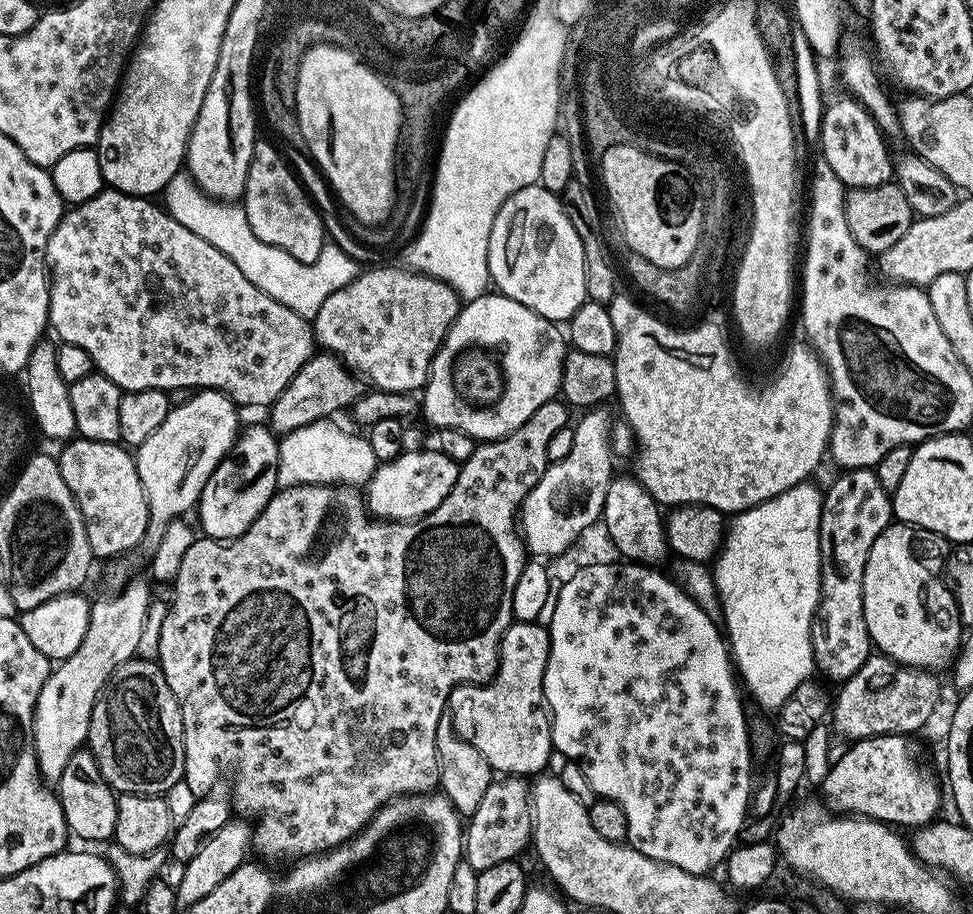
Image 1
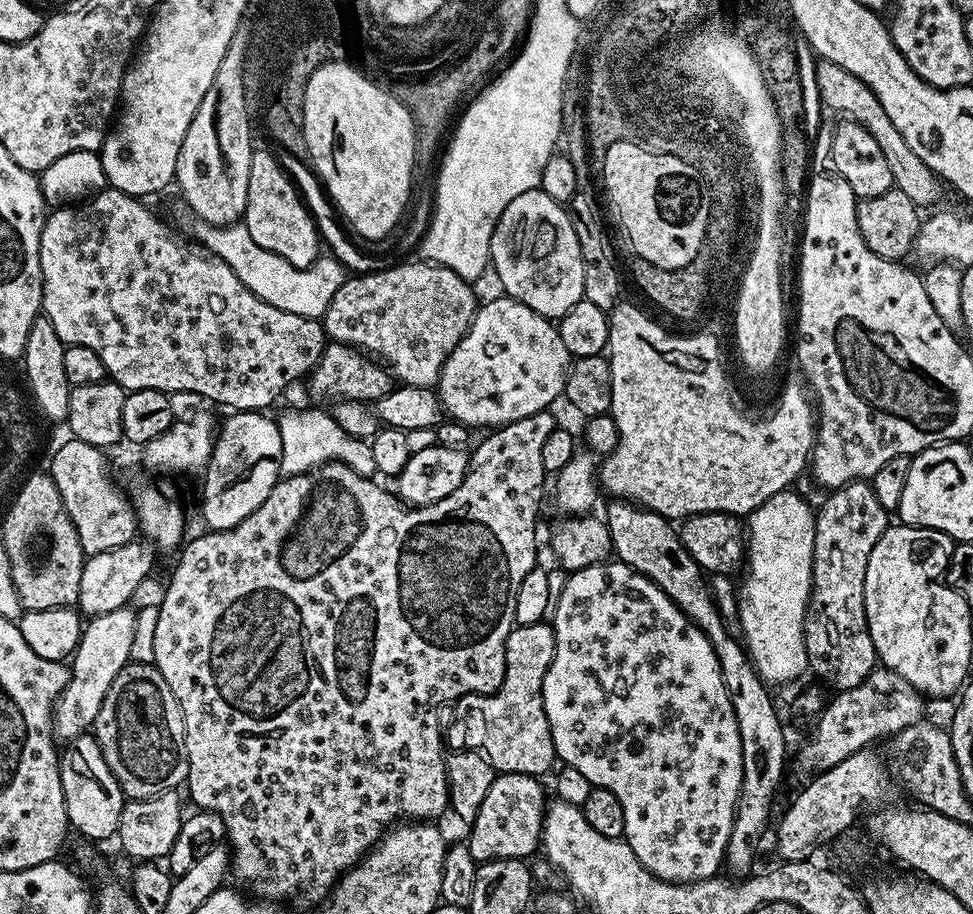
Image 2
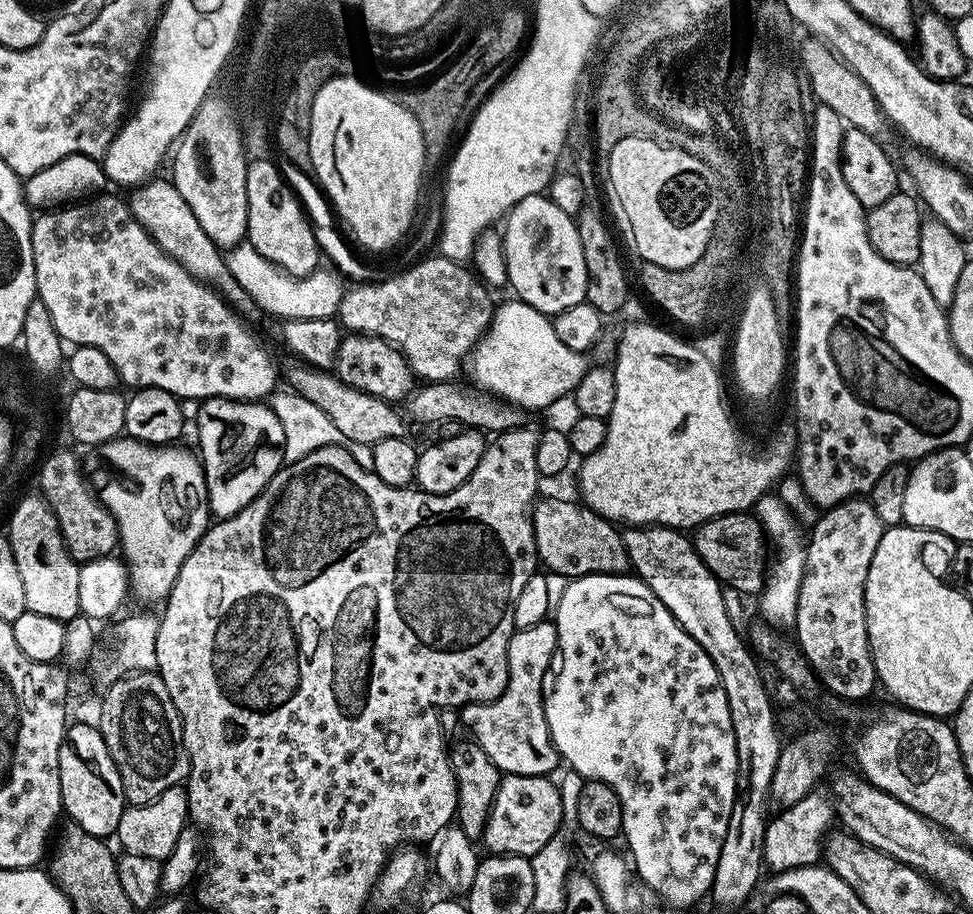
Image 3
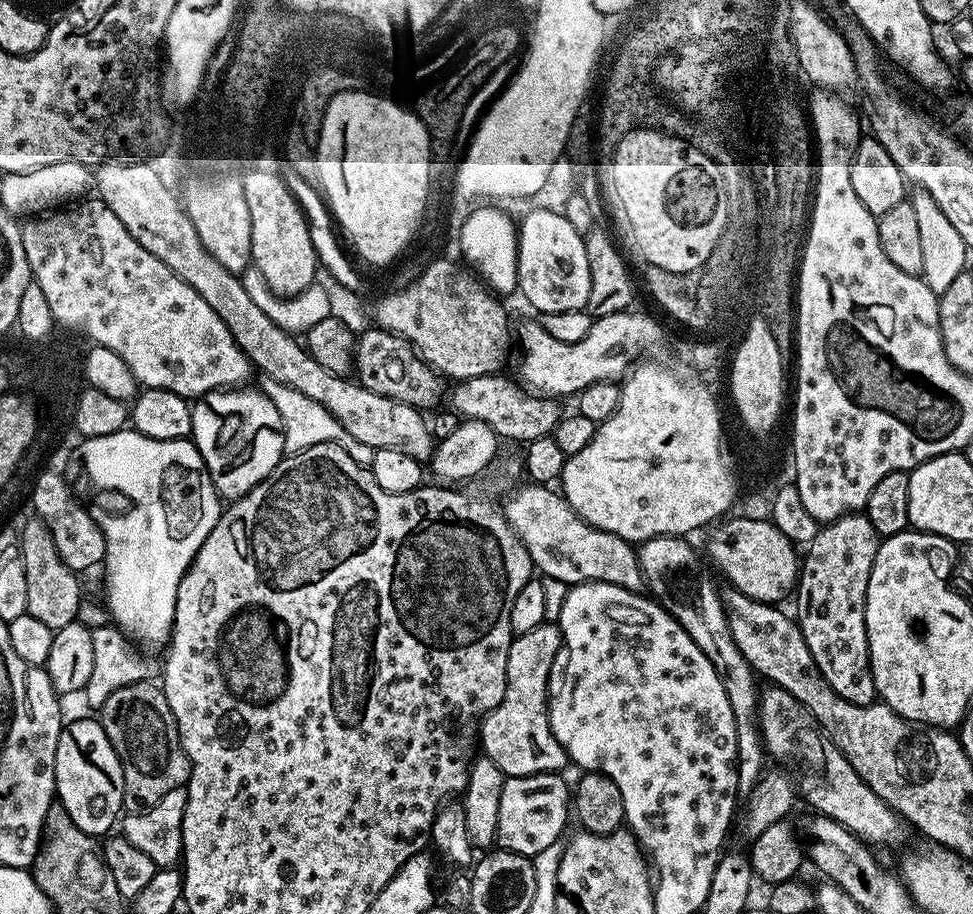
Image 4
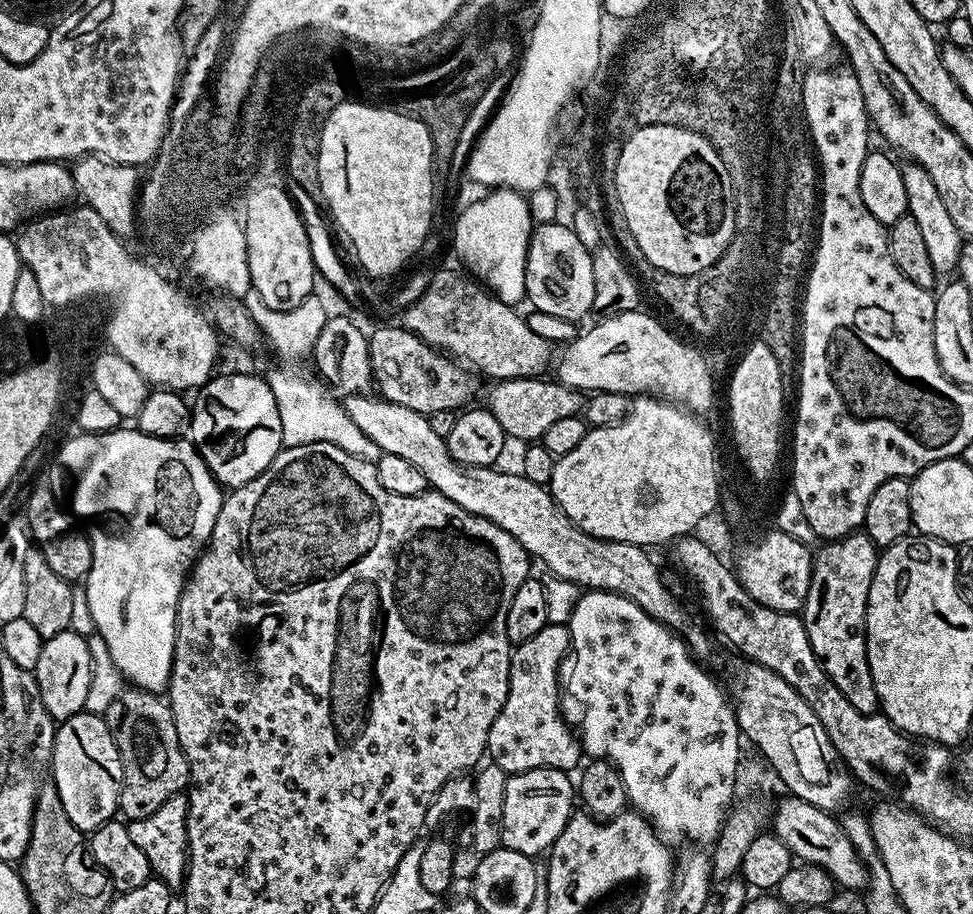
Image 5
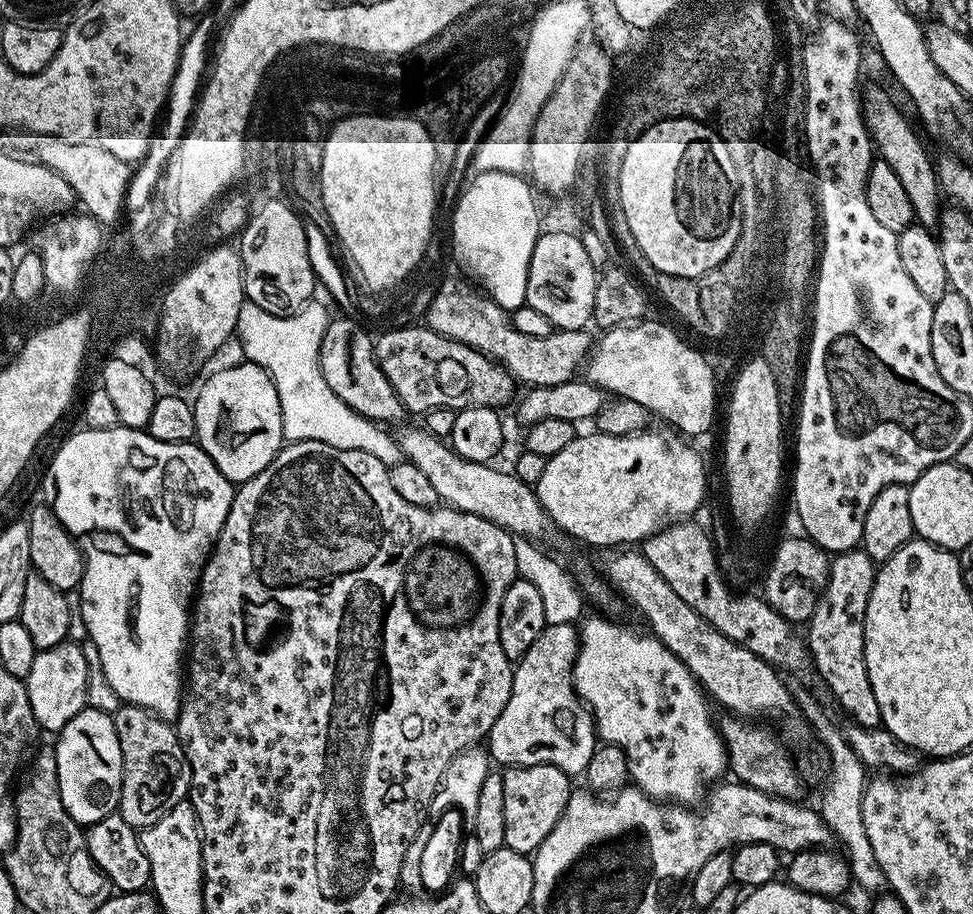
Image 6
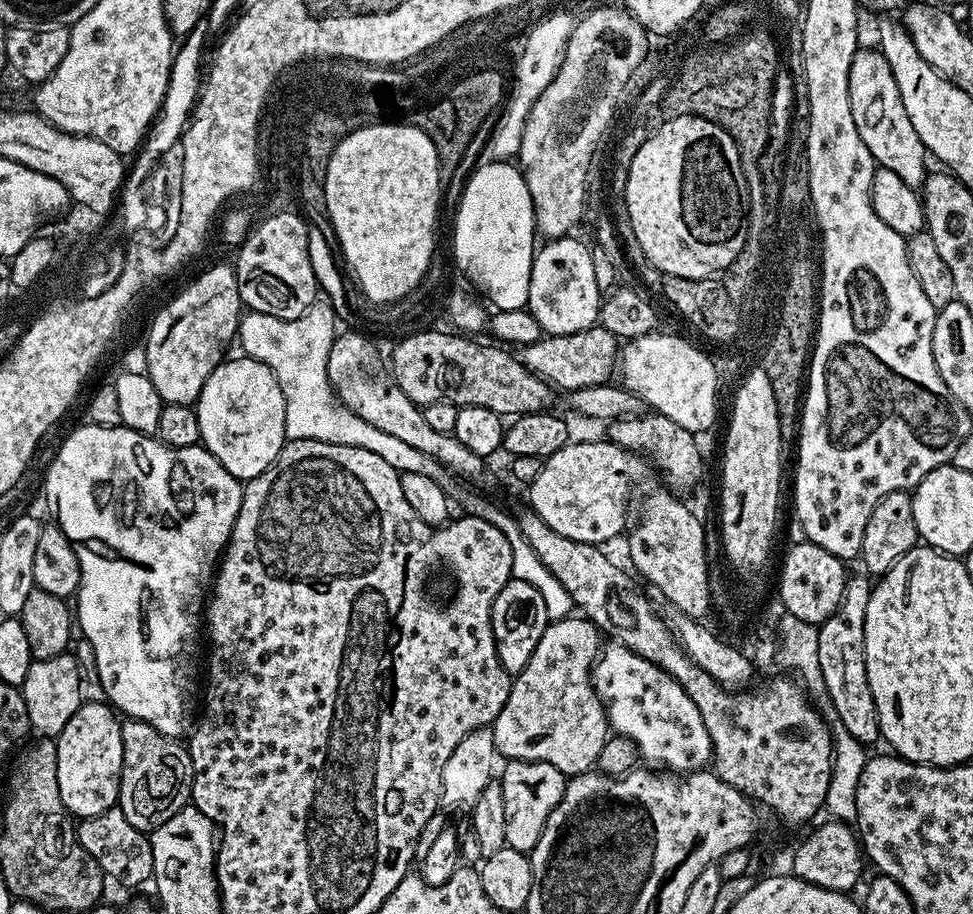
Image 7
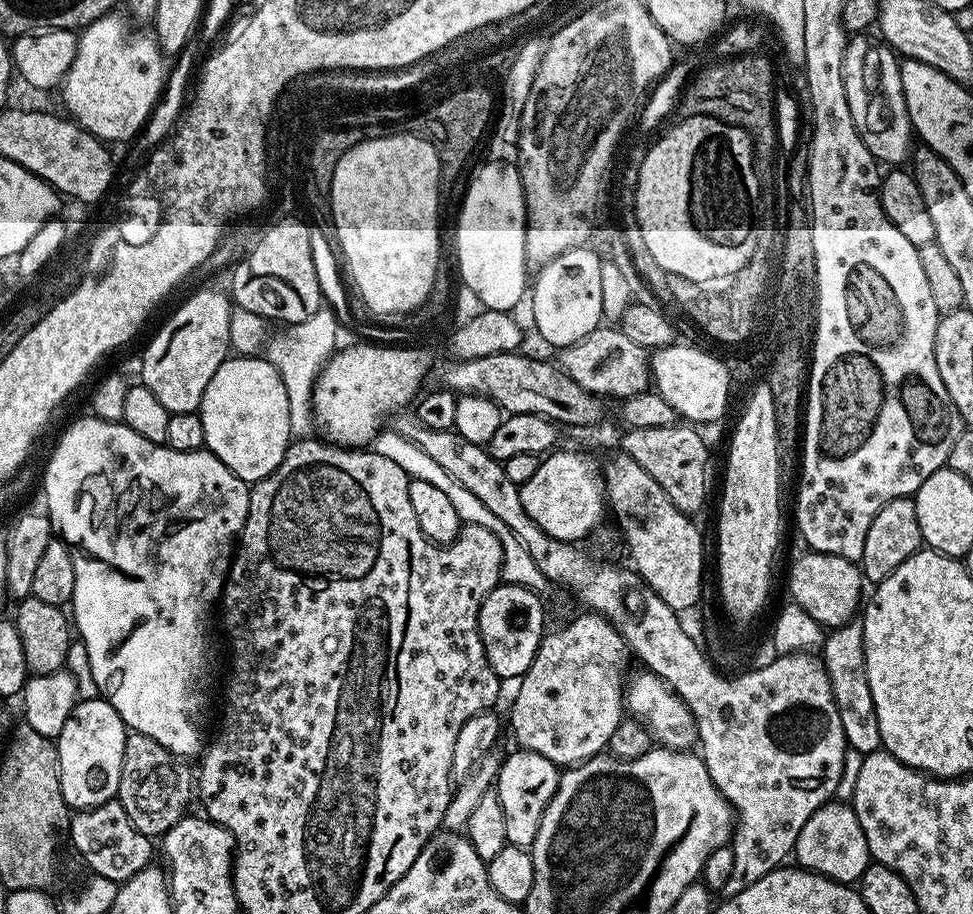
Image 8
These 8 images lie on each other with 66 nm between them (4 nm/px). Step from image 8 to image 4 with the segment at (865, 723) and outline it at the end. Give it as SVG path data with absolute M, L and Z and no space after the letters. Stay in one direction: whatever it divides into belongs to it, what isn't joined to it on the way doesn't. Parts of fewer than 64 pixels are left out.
M851 512L849 516L838 518L834 522L823 525L817 536L806 545L802 556L798 591L794 600L800 611L798 623L802 630L802 638L806 638L806 646L810 646L810 654L814 654L814 662L818 670L834 686L834 690L846 702L854 702L854 706L866 706L877 703L876 687L872 677L872 667L868 657L868 635L866 634L866 586L870 582L870 570L874 566L874 558L880 549L882 537L876 533L870 518L860 512Z

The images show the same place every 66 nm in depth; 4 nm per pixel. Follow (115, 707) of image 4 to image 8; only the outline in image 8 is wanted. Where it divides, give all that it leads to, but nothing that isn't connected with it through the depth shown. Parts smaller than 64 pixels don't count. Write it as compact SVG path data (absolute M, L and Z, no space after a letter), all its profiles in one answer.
M129 731L122 758L118 799L130 822L149 838L163 837L186 815L187 808L184 807L188 804L188 796L180 785L184 772L176 764L179 764L177 757L166 750L166 746L158 746L158 742L154 742L154 738L146 738L146 734Z

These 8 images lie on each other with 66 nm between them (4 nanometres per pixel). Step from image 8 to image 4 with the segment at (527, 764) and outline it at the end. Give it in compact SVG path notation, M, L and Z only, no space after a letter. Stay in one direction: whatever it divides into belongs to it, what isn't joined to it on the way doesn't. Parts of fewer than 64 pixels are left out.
M539 772L533 776L509 776L502 786L502 802L498 806L498 834L496 844L505 852L536 858L539 852L552 848L556 839L570 824L570 788L564 785L563 775L554 772Z

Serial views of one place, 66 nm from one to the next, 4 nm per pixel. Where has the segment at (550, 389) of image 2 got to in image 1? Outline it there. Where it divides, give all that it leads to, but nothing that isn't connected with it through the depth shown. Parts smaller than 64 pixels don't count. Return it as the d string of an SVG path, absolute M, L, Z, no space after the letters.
M485 294L479 296L476 300L467 301L461 307L460 313L454 318L454 322L450 326L442 346L436 352L428 371L428 382L422 389L422 395L424 395L424 400L422 396L422 412L424 408L424 416L432 423L431 427L433 429L453 428L454 430L462 430L466 434L473 436L477 442L501 440L506 434L518 430L518 426L522 426L522 422L529 420L534 414L534 410L538 410L538 406L542 406L548 400L557 399L560 391L562 366L566 355L566 336L561 329L559 332L556 328L559 327L553 321L538 315L534 310L530 310L526 306L522 306L522 302L514 302L508 296Z

